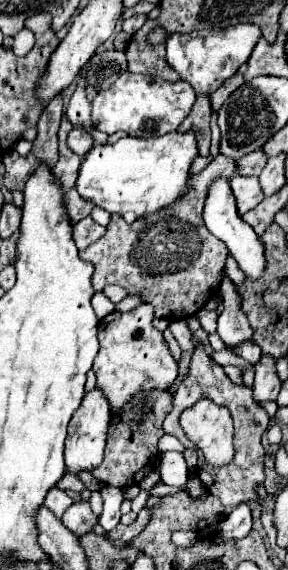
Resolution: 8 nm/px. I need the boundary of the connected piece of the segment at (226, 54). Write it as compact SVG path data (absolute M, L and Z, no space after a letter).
M238 23L228 29L220 31L194 31L194 33L174 33L166 35L162 27L156 27L150 33L150 43L164 41L168 63L174 67L174 71L180 75L182 81L190 83L196 95L210 95L214 93L228 77L232 77L240 65L244 65L254 49L254 45L260 39L260 27L254 27L252 23Z

